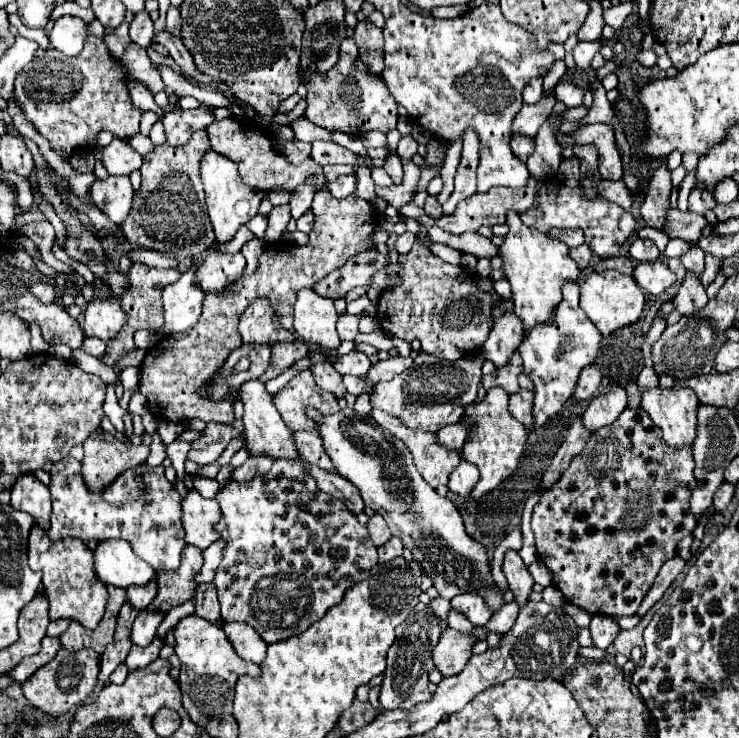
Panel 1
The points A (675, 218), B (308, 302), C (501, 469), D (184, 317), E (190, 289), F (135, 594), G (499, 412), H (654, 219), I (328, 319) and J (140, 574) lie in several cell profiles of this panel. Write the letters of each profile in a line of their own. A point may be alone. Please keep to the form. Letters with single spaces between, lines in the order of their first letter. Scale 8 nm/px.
A
B I
C G
D E
F
H
J

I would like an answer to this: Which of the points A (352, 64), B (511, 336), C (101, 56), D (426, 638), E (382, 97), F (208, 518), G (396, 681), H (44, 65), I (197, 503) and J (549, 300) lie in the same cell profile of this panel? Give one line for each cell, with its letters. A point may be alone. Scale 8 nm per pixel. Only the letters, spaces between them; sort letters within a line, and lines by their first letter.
A E
B
C H
D G
F I
J

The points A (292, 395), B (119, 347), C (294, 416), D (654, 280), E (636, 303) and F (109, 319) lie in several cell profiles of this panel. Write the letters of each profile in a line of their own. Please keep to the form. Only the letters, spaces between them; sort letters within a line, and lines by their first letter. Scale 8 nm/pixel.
A C
B
D
E
F

